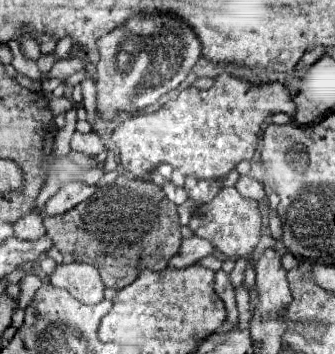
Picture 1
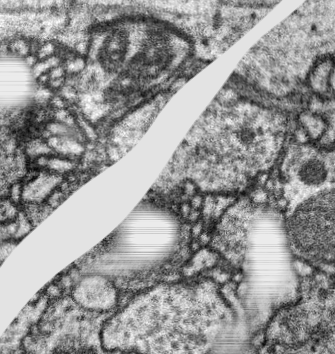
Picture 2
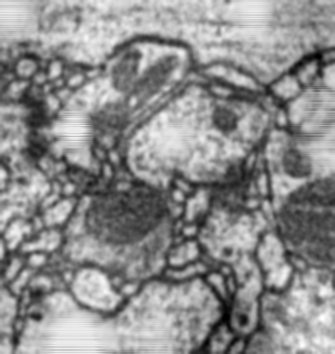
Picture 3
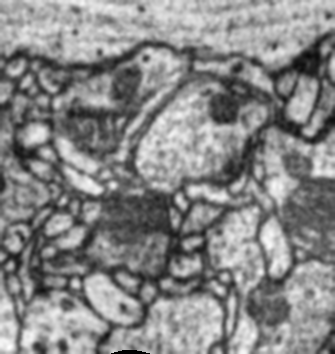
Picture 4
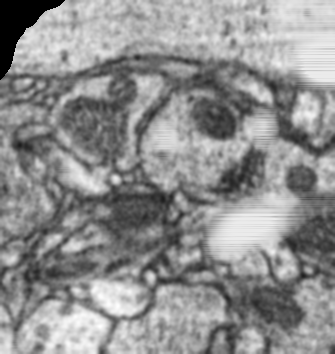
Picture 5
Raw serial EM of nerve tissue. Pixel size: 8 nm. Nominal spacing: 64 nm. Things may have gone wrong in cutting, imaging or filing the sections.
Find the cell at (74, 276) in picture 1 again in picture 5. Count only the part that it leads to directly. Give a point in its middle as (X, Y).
(123, 298)

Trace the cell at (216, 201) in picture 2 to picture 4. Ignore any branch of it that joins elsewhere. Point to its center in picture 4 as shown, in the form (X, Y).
(200, 218)

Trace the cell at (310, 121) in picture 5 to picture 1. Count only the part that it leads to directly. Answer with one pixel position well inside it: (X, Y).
(204, 134)

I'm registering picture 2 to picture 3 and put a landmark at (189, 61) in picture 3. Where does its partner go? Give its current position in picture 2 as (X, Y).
(181, 55)

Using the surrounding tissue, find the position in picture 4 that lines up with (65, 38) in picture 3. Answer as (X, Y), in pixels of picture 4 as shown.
(64, 28)

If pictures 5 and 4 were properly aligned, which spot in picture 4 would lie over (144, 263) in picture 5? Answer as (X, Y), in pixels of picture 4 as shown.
(143, 274)

